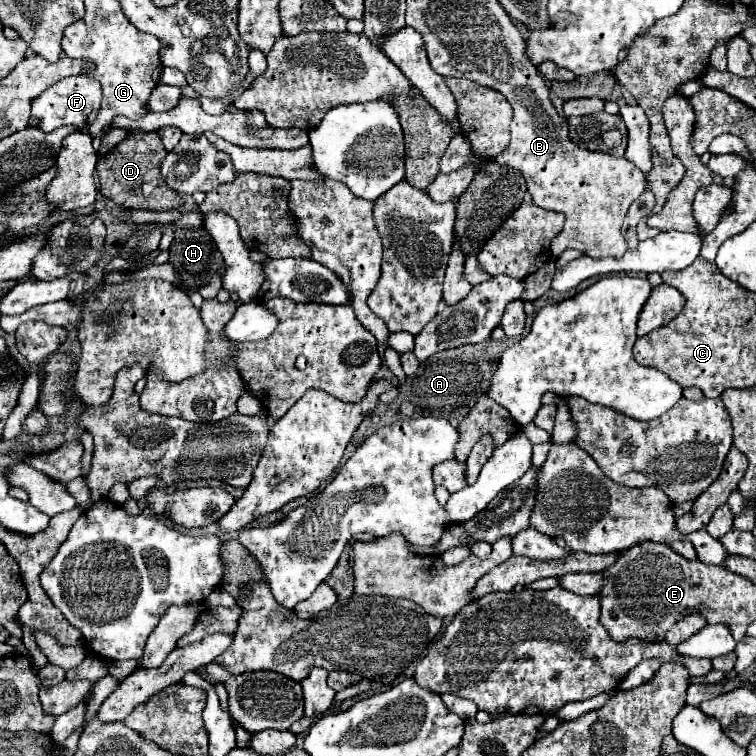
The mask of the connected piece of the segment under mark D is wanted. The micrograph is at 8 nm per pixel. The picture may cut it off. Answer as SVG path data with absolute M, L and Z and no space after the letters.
M130 132L124 144L118 144L108 156L98 160L98 190L104 198L110 198L120 208L126 210L174 210L182 206L182 198L178 192L168 188L160 174L160 164L166 158L166 148L158 136L158 132Z

